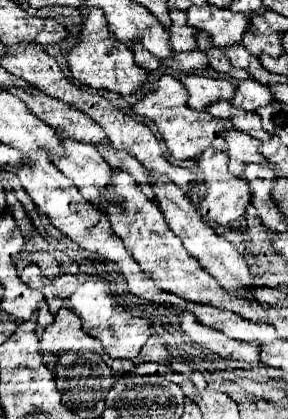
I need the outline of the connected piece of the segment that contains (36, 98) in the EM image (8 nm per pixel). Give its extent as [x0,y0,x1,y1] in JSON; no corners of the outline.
[18,88,106,144]

